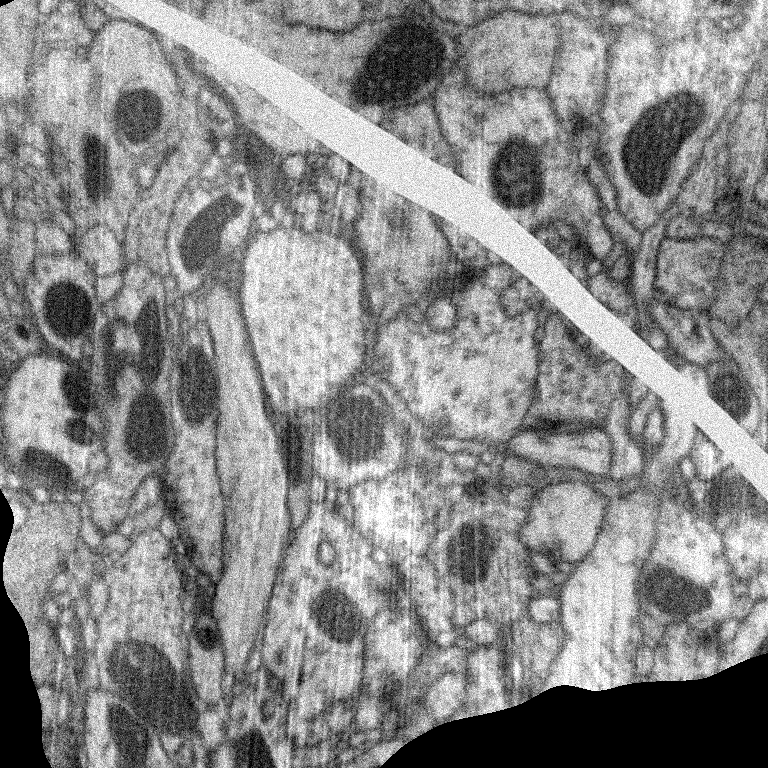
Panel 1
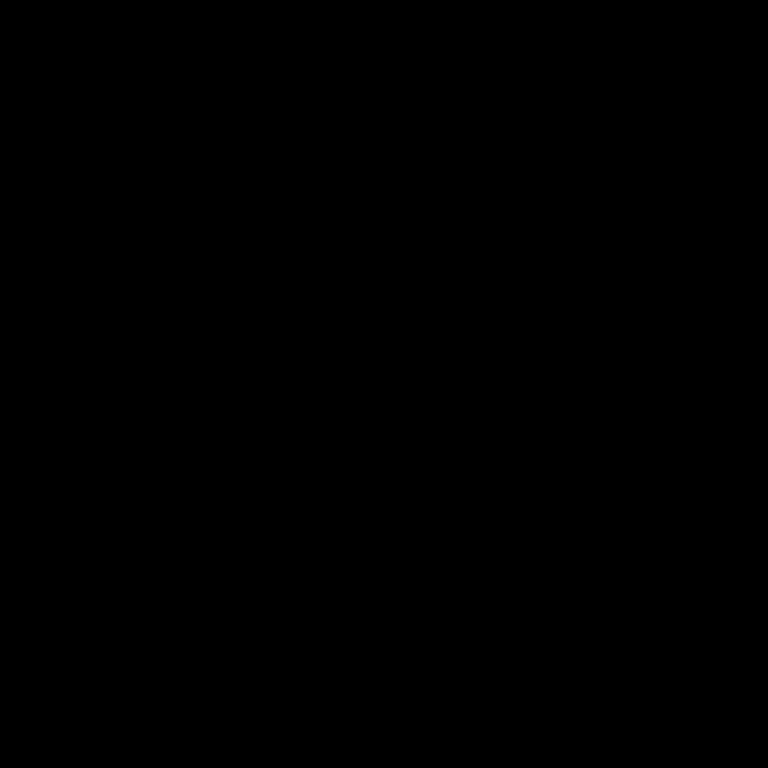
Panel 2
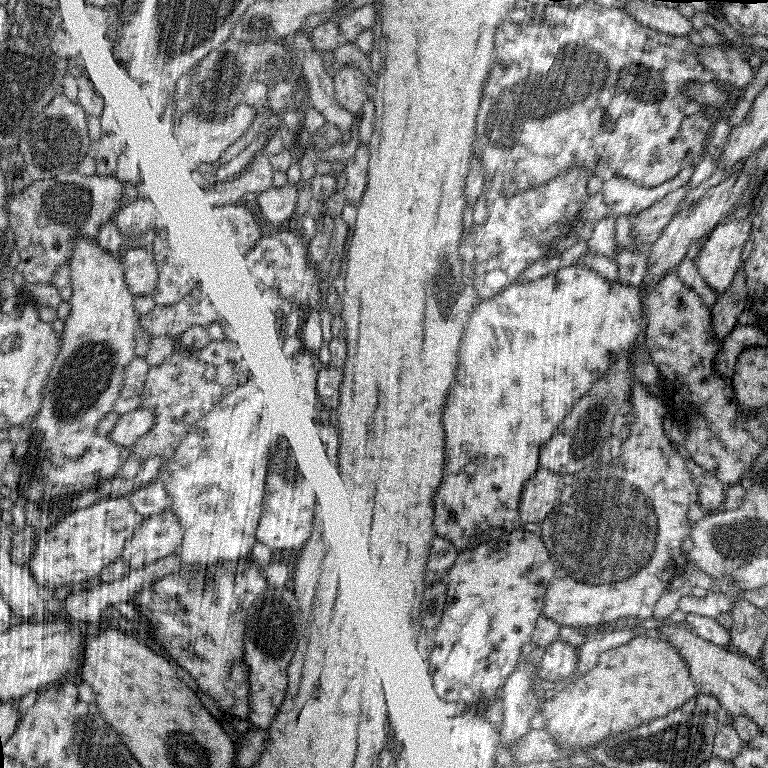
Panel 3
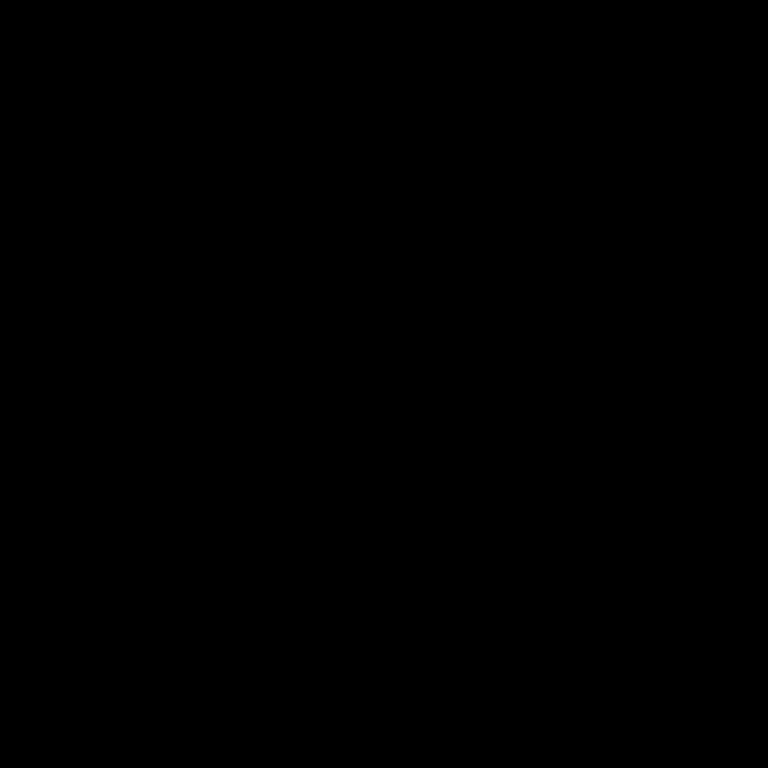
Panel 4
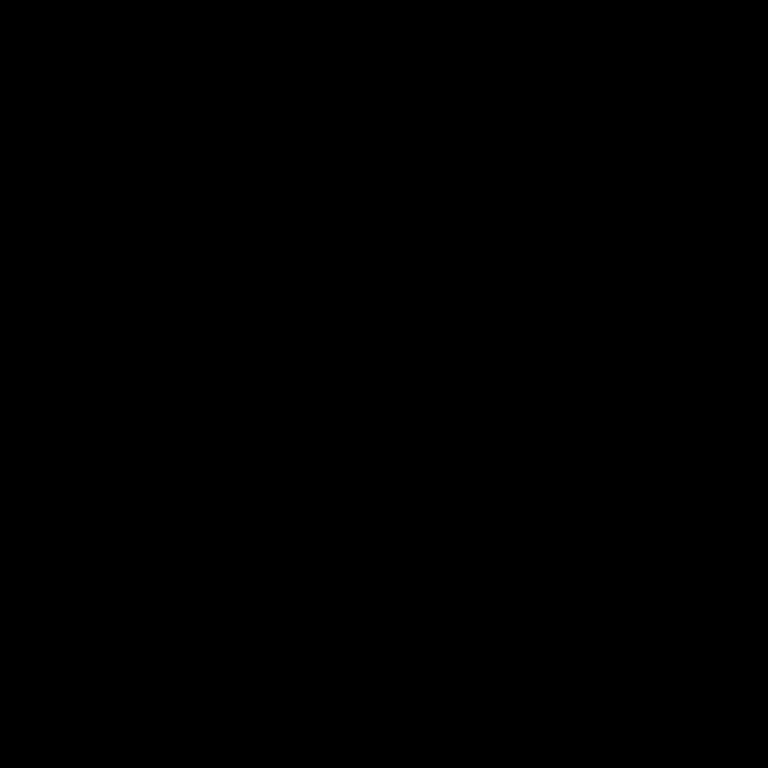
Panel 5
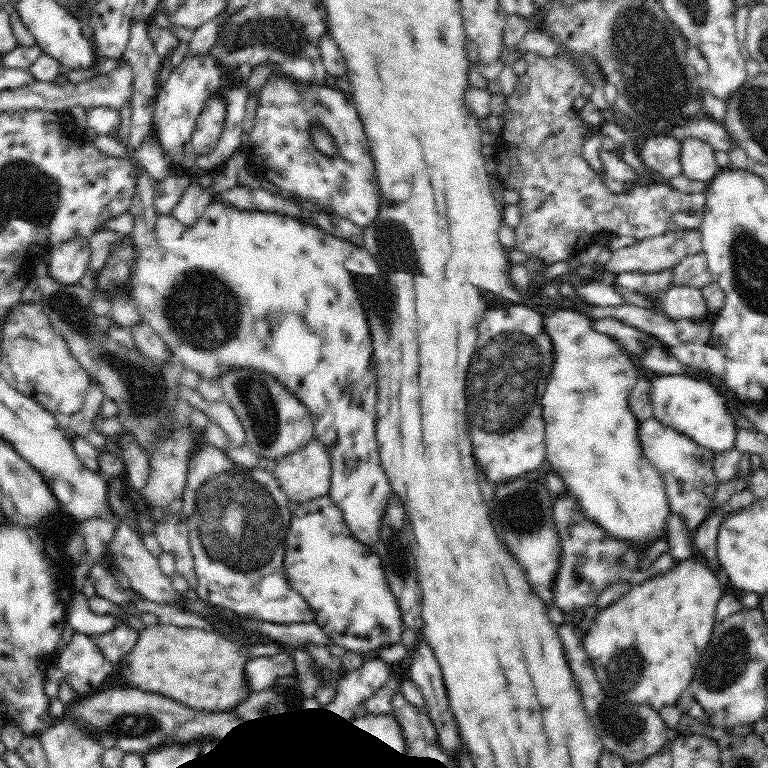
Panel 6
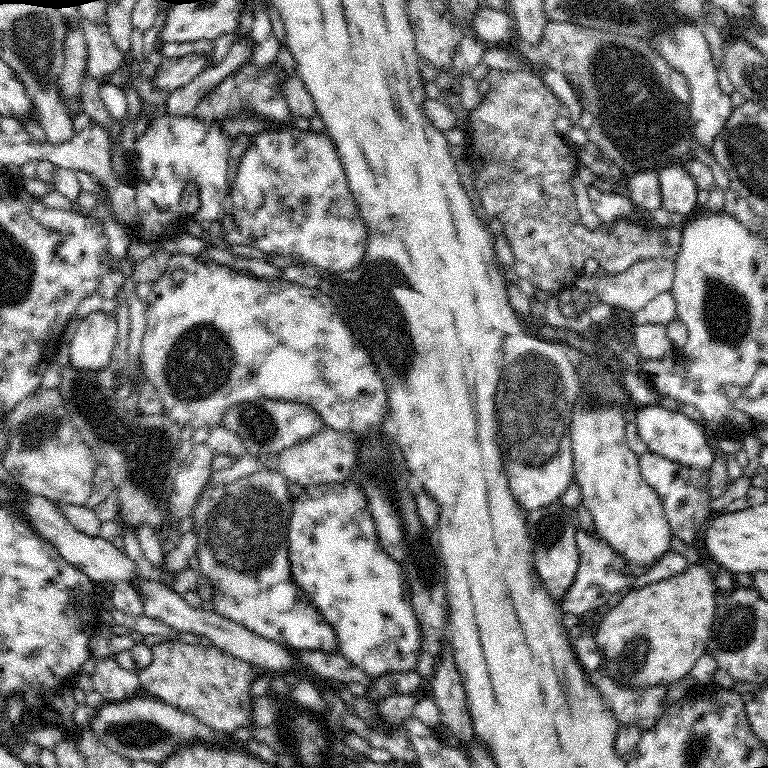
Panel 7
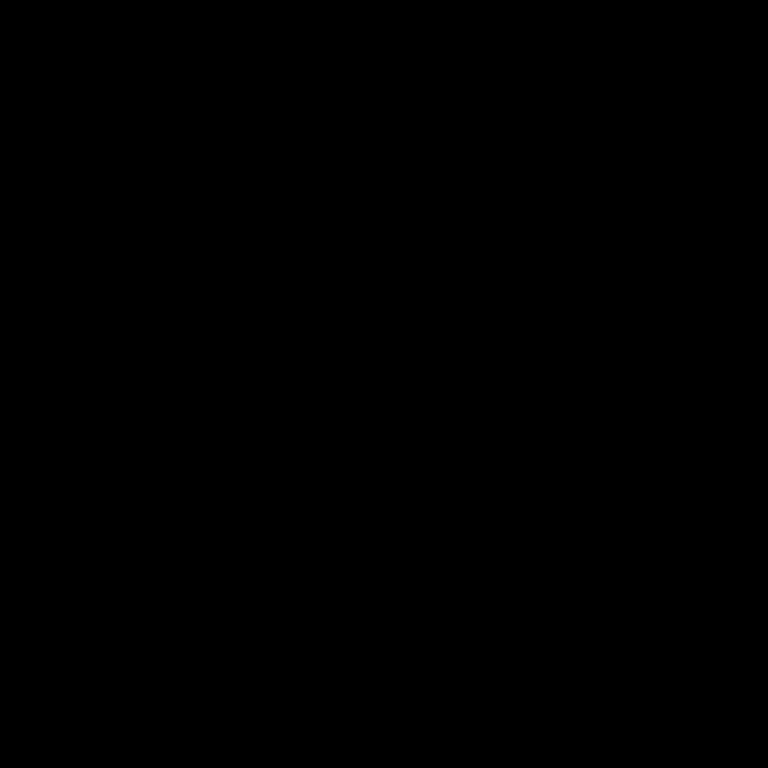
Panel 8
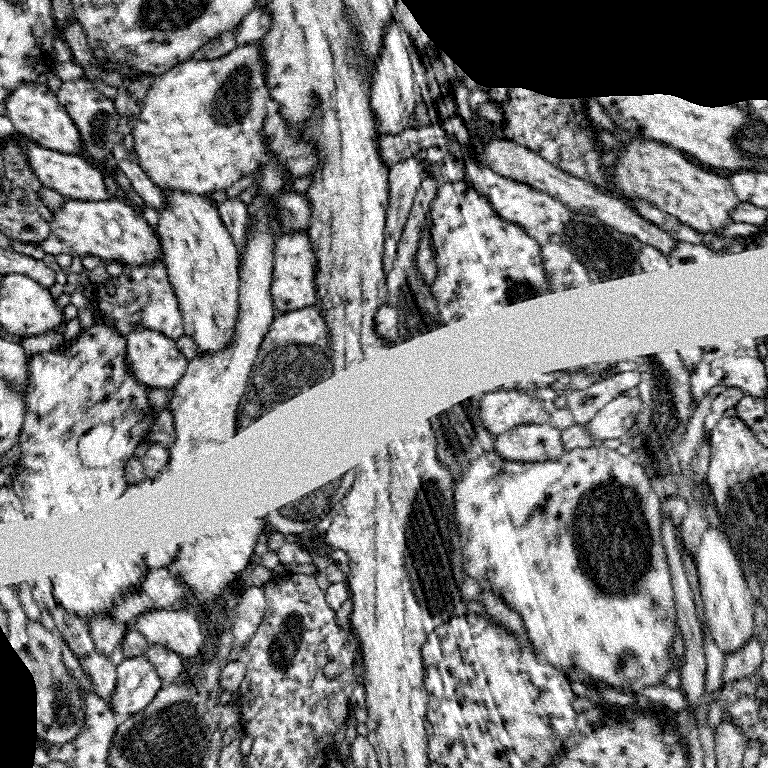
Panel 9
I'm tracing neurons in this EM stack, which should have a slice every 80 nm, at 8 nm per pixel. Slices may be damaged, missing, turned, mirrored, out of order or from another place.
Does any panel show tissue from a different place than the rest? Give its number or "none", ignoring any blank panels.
1

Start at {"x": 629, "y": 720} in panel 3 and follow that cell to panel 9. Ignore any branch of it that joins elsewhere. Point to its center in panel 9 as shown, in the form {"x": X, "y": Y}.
{"x": 651, "y": 170}

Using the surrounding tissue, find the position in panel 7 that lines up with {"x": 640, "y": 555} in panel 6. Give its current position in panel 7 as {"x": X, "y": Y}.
{"x": 645, "y": 557}

